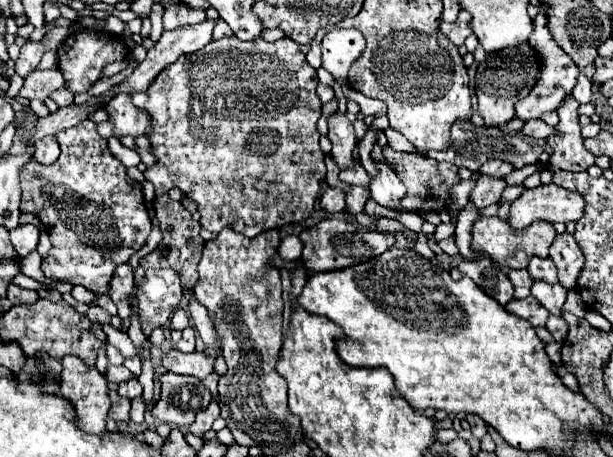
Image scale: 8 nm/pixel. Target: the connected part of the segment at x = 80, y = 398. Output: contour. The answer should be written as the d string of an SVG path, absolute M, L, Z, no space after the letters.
M65 356L61 360L63 372L61 372L61 396L73 402L75 412L77 412L77 426L85 430L87 434L105 434L107 432L107 412L109 412L109 388L107 388L107 378L95 368L87 366L81 358L77 356Z

